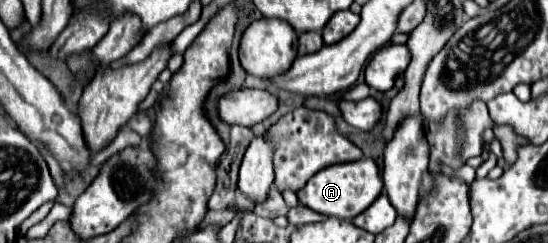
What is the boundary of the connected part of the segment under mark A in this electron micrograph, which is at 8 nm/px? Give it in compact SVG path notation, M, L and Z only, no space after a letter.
M362 158L356 162L346 162L346 164L334 164L324 168L322 172L314 174L310 182L306 182L304 188L300 188L298 200L306 208L324 214L324 216L334 216L342 220L352 220L354 216L362 214L382 192L382 178L378 172L378 166L372 158Z

